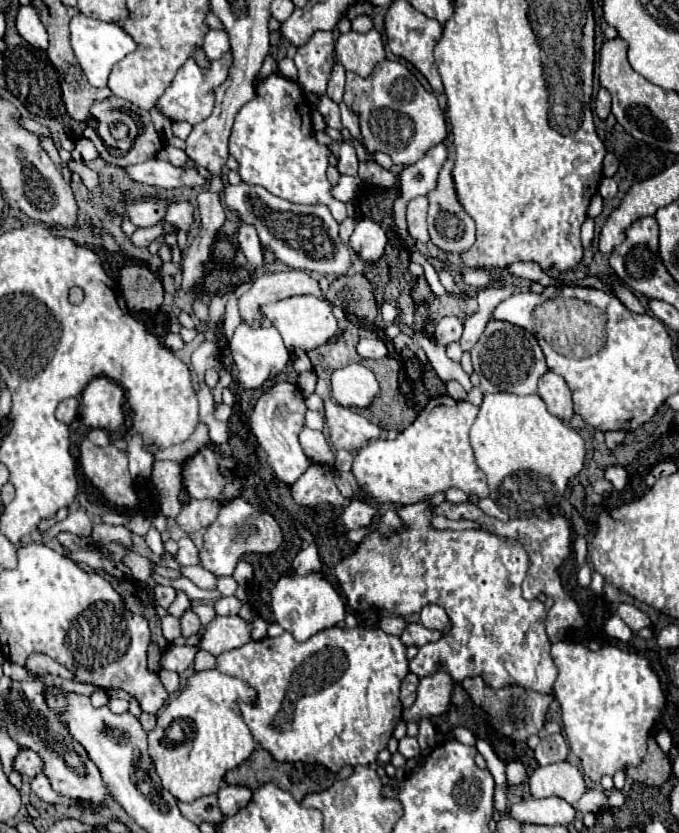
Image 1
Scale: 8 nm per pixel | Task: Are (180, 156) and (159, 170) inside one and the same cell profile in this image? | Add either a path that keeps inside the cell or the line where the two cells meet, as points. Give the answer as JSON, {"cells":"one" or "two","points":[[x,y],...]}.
{"cells":"two","points":[[151,158],[161,159],[162,161],[168,161],[168,163],[172,163],[172,165],[175,165],[176,167],[185,166]]}

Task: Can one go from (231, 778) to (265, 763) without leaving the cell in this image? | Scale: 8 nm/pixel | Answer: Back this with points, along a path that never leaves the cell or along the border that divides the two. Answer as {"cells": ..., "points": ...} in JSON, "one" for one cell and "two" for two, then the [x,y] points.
{"cells":"one","points":[[248,775]]}

